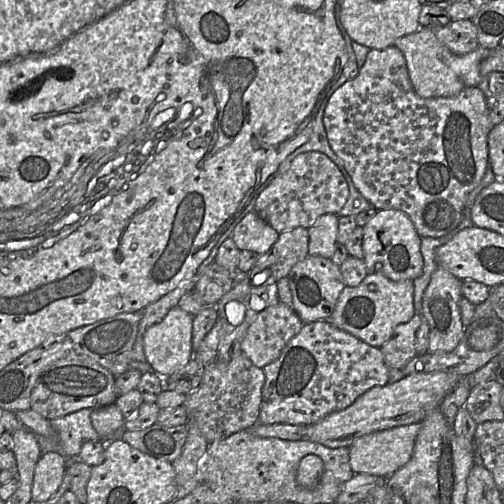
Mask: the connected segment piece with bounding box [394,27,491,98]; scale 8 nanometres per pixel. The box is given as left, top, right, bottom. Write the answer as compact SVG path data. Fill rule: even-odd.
M420 27L416 32L398 38L394 47L402 51L413 89L422 98L453 97L463 89L477 87L481 80L480 64L491 52L479 46L468 54L456 55L427 27Z

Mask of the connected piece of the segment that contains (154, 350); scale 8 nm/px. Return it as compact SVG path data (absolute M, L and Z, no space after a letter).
M176 306L145 332L146 360L163 379L193 359L192 331L193 316Z

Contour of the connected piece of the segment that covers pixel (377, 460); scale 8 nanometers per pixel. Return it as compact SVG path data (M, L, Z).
M421 422L390 428L364 435L349 447L349 464L354 472L389 478L410 459Z

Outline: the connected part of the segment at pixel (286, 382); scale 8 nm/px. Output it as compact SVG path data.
M328 320L304 323L299 333L286 344L279 357L263 367L265 384L262 390L259 423L315 424L329 414L345 409L369 389L386 385L389 370L381 349L335 327Z

